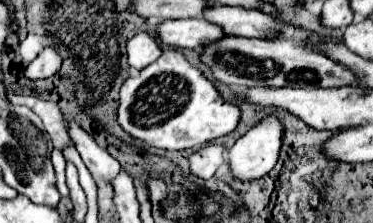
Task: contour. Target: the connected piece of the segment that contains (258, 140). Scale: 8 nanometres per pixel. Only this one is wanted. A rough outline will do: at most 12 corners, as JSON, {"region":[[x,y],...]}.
{"region":[[267,115],[229,149],[231,175],[257,181],[279,159],[283,127]]}

